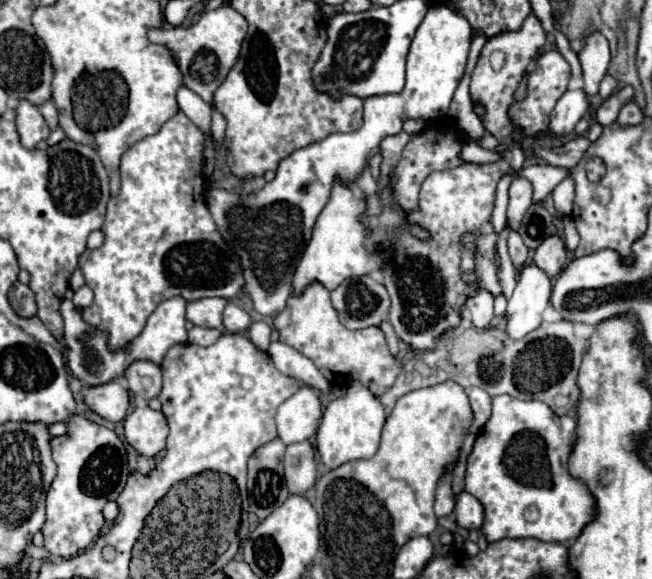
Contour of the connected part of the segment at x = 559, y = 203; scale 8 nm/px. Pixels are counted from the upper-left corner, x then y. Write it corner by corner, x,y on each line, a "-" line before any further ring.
568,175
564,181
560,181
556,185
556,189
552,191
554,195
554,205
560,217
566,217
572,213
572,203
574,203
574,179

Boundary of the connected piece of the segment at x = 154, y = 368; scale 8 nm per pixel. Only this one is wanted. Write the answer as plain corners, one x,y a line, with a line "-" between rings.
134,361
122,375
128,381
128,389
144,399
152,399
158,395
162,387
160,367
152,361

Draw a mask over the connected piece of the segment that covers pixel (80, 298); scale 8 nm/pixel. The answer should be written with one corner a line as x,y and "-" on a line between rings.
82,285
80,289
76,289
74,291
74,305
78,307
78,309
84,309
84,307
88,307
90,303
92,303
92,299
94,299
94,293
90,291
90,287
88,285

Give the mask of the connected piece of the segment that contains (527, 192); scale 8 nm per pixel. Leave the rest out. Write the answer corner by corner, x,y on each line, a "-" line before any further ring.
516,178
510,185
510,203
508,203
508,225
518,229
526,209
532,205
532,185
525,178

